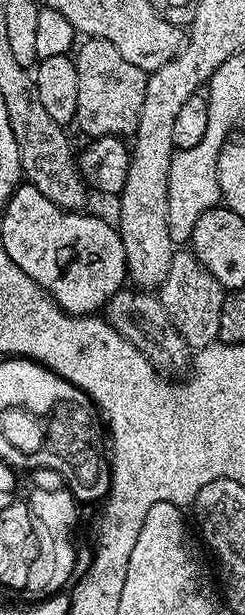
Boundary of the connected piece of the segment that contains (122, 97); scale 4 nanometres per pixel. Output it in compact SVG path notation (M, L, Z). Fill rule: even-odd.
M90 37L82 42L75 49L75 64L79 75L76 128L81 128L89 139L125 139L136 134L139 111L143 111L143 95L147 95L146 70L135 67L135 63L127 63L127 59L119 55L115 43L107 43L107 39Z

